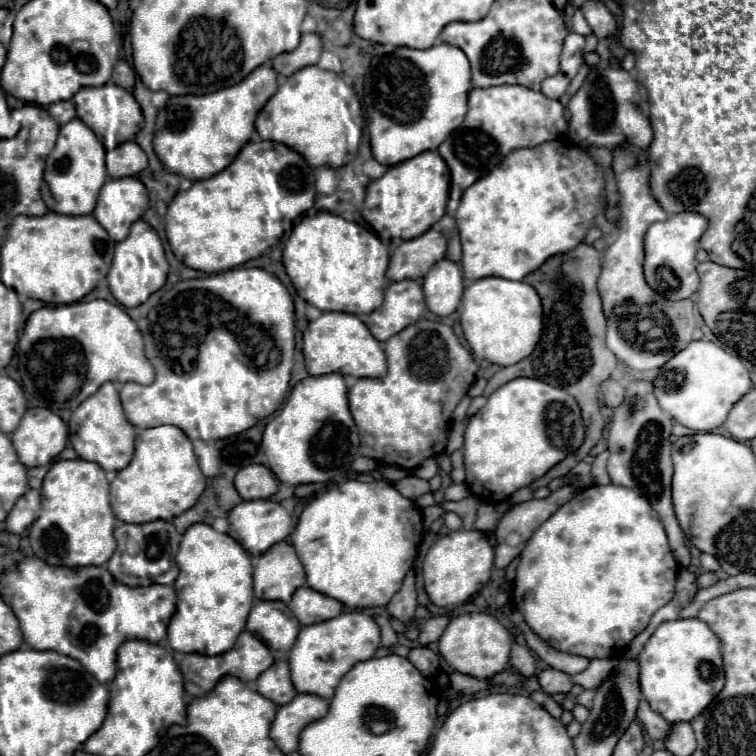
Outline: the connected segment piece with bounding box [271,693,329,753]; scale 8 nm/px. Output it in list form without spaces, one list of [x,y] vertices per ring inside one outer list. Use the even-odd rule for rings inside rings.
[[[299,693],[289,705],[281,705],[277,709],[275,721],[271,725],[271,737],[277,741],[283,753],[297,751],[299,733],[313,721],[325,717],[329,711],[329,703],[311,693]]]

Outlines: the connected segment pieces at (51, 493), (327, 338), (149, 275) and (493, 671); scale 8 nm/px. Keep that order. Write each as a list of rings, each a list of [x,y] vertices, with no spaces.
[[[55,461],[43,479],[41,507],[39,519],[29,527],[29,541],[39,559],[65,567],[105,565],[109,561],[117,547],[113,537],[115,515],[109,505],[109,481],[97,463]]]
[[[323,313],[317,321],[311,321],[303,333],[303,355],[309,375],[339,371],[353,377],[383,377],[387,373],[381,343],[369,333],[365,323],[351,313]]]
[[[141,219],[135,221],[129,237],[115,245],[113,265],[107,273],[107,283],[109,283],[113,297],[125,307],[137,307],[145,303],[151,293],[155,293],[157,289],[165,285],[167,273],[169,273],[169,263],[165,259],[165,251],[163,251],[157,231]]]
[[[463,613],[449,621],[439,639],[439,653],[455,671],[477,679],[489,679],[507,667],[511,645],[511,633],[497,617],[489,613]]]

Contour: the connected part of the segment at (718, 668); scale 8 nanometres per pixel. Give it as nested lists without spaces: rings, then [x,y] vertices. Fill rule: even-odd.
[[[699,619],[665,621],[639,655],[639,687],[651,709],[669,723],[695,719],[723,689],[721,641]]]

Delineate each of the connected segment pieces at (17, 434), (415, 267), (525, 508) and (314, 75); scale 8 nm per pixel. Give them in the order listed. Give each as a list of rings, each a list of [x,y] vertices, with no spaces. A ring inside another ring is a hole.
[[[33,407],[11,433],[11,441],[25,467],[39,467],[51,463],[65,449],[67,435],[69,427],[59,415],[45,407]]]
[[[429,229],[421,237],[403,241],[391,255],[387,277],[391,281],[423,279],[433,263],[441,261],[447,251],[447,239],[443,233]]]
[[[565,485],[561,489],[557,489],[555,493],[551,493],[547,499],[531,499],[531,501],[525,501],[525,503],[515,503],[511,505],[501,517],[499,517],[499,525],[495,529],[495,539],[497,539],[497,545],[495,545],[495,567],[497,569],[505,569],[525,547],[527,539],[533,535],[533,531],[543,523],[547,521],[563,503],[567,503],[571,497],[575,497],[577,489],[571,487],[571,485]]]
[[[309,65],[281,83],[277,93],[257,115],[255,129],[261,139],[283,143],[301,153],[311,167],[341,167],[357,153],[361,139],[361,125],[351,109],[353,97],[353,89],[337,73]]]

